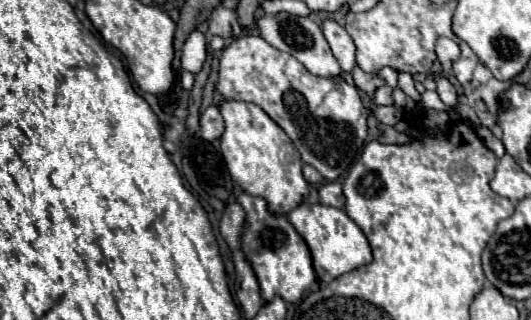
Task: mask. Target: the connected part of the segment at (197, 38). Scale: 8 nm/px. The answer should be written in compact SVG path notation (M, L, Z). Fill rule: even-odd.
M191 31L185 45L183 45L183 55L181 55L181 65L183 69L191 73L199 73L203 63L205 63L205 49L207 49L207 39L201 31Z

